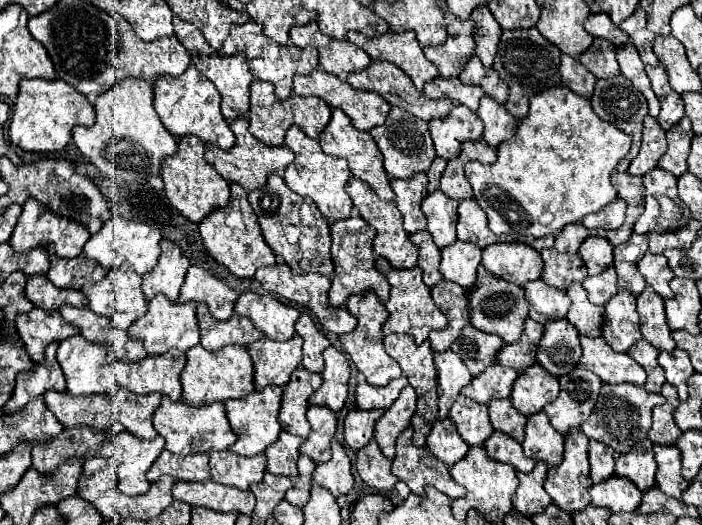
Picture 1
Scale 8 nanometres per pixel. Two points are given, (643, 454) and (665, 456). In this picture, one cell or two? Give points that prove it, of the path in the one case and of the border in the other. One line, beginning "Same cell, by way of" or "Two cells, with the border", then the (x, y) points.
Two cells, with the border (654, 444), (653, 451), (655, 461), (657, 462), (656, 486)

